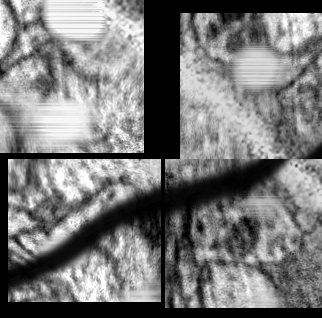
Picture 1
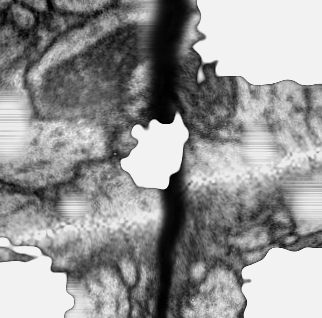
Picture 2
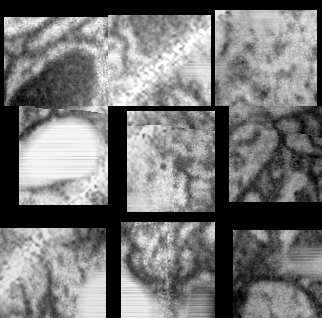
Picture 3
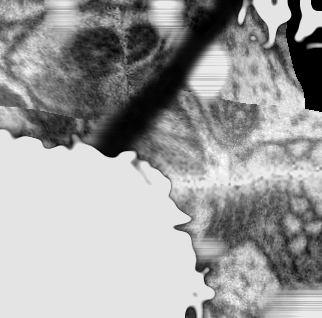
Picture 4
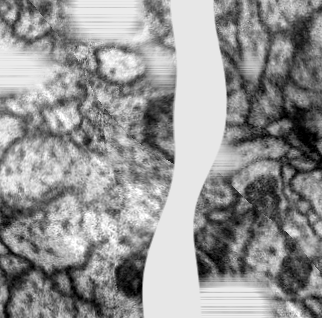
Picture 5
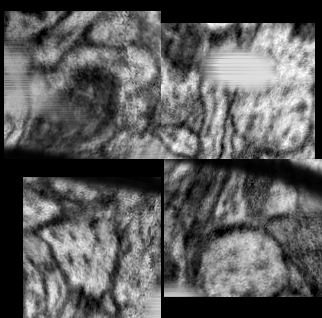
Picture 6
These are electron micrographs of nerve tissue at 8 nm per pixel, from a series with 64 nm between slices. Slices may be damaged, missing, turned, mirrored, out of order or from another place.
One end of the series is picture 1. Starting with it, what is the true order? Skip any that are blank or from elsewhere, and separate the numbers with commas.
1, 5, 6, 3, 2, 4

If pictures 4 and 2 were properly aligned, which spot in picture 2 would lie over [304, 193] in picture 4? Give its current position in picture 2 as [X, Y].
[289, 217]

